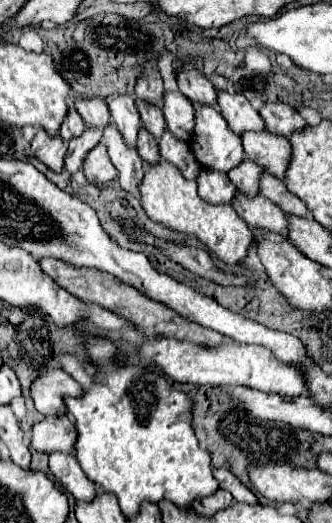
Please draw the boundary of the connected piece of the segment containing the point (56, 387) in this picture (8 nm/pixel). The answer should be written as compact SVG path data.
M60 368L44 372L32 384L32 398L34 398L36 410L42 412L46 418L66 414L64 398L66 396L78 398L82 396L82 392L84 392L82 386Z

